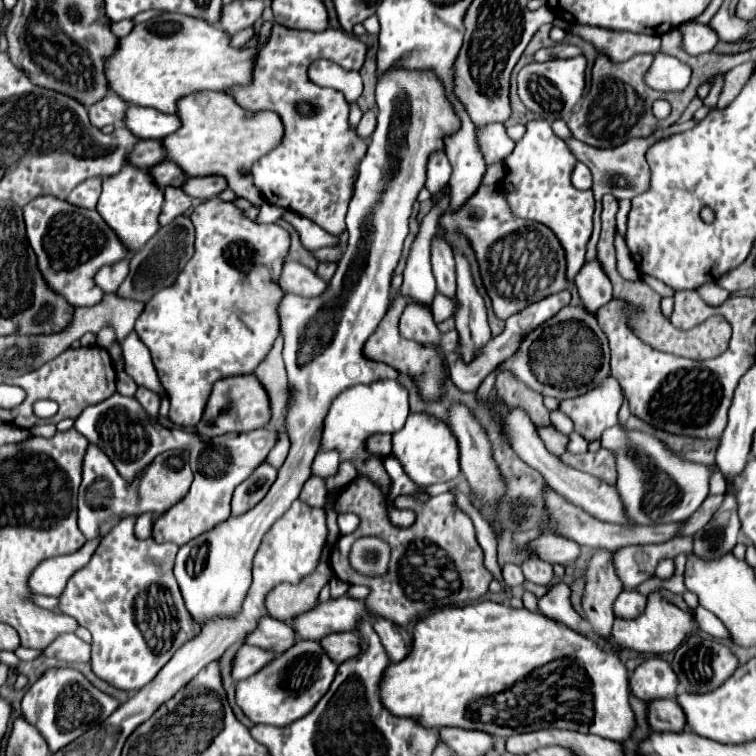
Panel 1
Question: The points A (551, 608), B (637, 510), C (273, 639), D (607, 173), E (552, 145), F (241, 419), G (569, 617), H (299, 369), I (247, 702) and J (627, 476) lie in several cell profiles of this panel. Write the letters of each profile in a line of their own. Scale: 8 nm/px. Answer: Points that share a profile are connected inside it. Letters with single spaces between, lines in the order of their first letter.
A G
B J
C
D
E
F
H
I

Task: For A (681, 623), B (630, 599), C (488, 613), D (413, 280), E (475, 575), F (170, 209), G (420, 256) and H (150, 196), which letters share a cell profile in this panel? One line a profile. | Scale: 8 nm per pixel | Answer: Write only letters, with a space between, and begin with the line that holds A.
A
B
C
D G
E
F
H

